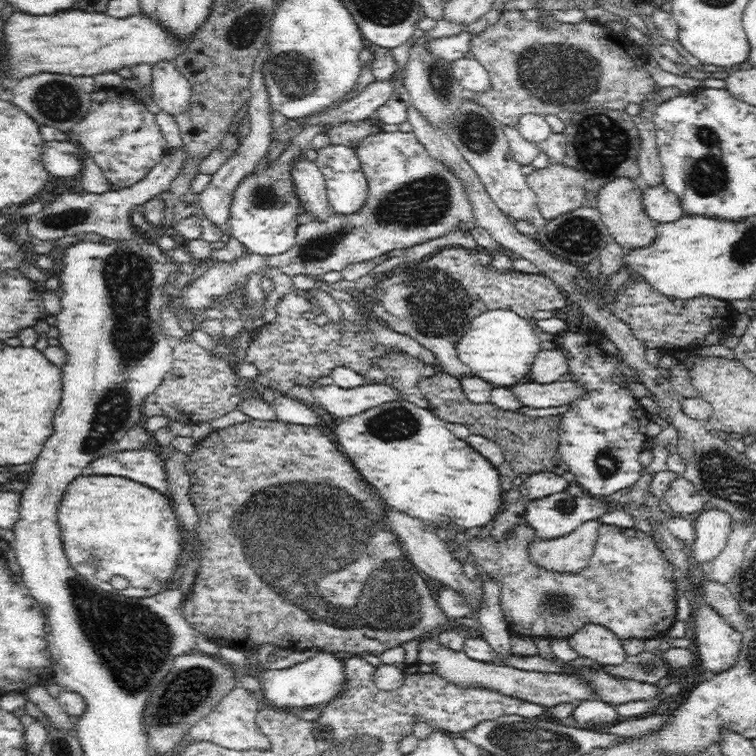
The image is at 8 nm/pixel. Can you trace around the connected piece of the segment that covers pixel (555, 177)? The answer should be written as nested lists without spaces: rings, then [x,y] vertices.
[[[562,163],[550,164],[542,170],[534,170],[526,175],[527,185],[536,193],[538,211],[547,220],[553,220],[584,204],[586,177],[580,171],[564,166]]]

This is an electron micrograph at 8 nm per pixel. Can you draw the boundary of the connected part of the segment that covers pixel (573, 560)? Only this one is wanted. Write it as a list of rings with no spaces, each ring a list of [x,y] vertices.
[[[598,519],[580,524],[574,532],[549,540],[530,542],[530,559],[549,572],[578,573],[587,568],[593,559],[598,542]]]

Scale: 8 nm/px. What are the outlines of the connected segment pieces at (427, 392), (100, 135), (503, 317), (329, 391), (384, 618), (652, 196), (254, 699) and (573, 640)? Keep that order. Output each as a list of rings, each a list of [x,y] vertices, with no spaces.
[[[441,369],[434,376],[422,378],[419,387],[424,397],[428,399],[428,409],[440,420],[445,423],[463,424],[472,434],[486,437],[502,447],[505,459],[503,464],[497,467],[502,490],[512,489],[512,479],[522,472],[528,475],[539,472],[562,475],[569,470],[569,466],[562,460],[562,455],[558,451],[558,446],[560,446],[558,426],[560,426],[562,415],[530,417],[528,414],[522,414],[518,409],[513,411],[496,407],[489,400],[485,403],[474,403],[466,398],[460,378],[446,374]]]
[[[123,85],[118,88],[98,89],[91,96],[86,116],[72,128],[82,151],[89,153],[96,165],[103,170],[110,184],[120,189],[134,186],[140,182],[171,148],[166,145],[164,135],[154,119],[154,113],[142,105],[135,92]]]
[[[488,310],[474,318],[471,328],[460,338],[457,351],[458,358],[470,368],[472,375],[498,387],[513,387],[528,380],[532,363],[542,350],[538,330],[529,319],[511,310]]]
[[[366,381],[354,388],[340,388],[334,383],[326,386],[315,385],[311,391],[316,402],[320,402],[328,412],[342,418],[354,417],[374,406],[401,398],[400,391],[385,382]]]
[[[252,419],[219,430],[214,429],[204,439],[196,442],[194,450],[187,455],[185,469],[191,480],[189,492],[198,516],[200,568],[181,606],[184,620],[196,630],[196,633],[201,633],[220,647],[230,646],[242,651],[256,649],[260,644],[273,644],[291,653],[318,648],[326,652],[374,654],[379,657],[385,650],[402,647],[412,640],[422,640],[427,634],[438,637],[447,631],[456,631],[457,628],[458,631],[462,631],[463,628],[467,628],[450,620],[450,617],[438,606],[437,599],[432,596],[428,584],[407,557],[396,534],[387,528],[385,515],[388,508],[382,506],[385,502],[381,495],[366,482],[355,464],[346,456],[346,454],[342,456],[338,446],[320,430],[302,424],[290,424],[280,419],[267,421]]]
[[[664,182],[656,186],[642,184],[641,199],[646,214],[656,224],[674,222],[684,213],[678,195],[668,190]]]
[[[236,686],[208,716],[201,718],[189,730],[189,734],[196,741],[212,741],[226,749],[267,749],[270,746],[269,738],[259,730],[255,721],[256,713],[262,704],[261,697],[257,693]]]
[[[601,624],[584,625],[566,640],[579,656],[592,658],[602,666],[622,664],[627,656],[622,640]]]

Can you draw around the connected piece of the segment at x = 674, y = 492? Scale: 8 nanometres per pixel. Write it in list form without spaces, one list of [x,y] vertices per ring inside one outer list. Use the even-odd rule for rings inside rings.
[[[686,477],[672,479],[663,500],[678,515],[702,512],[705,506],[700,491]]]

